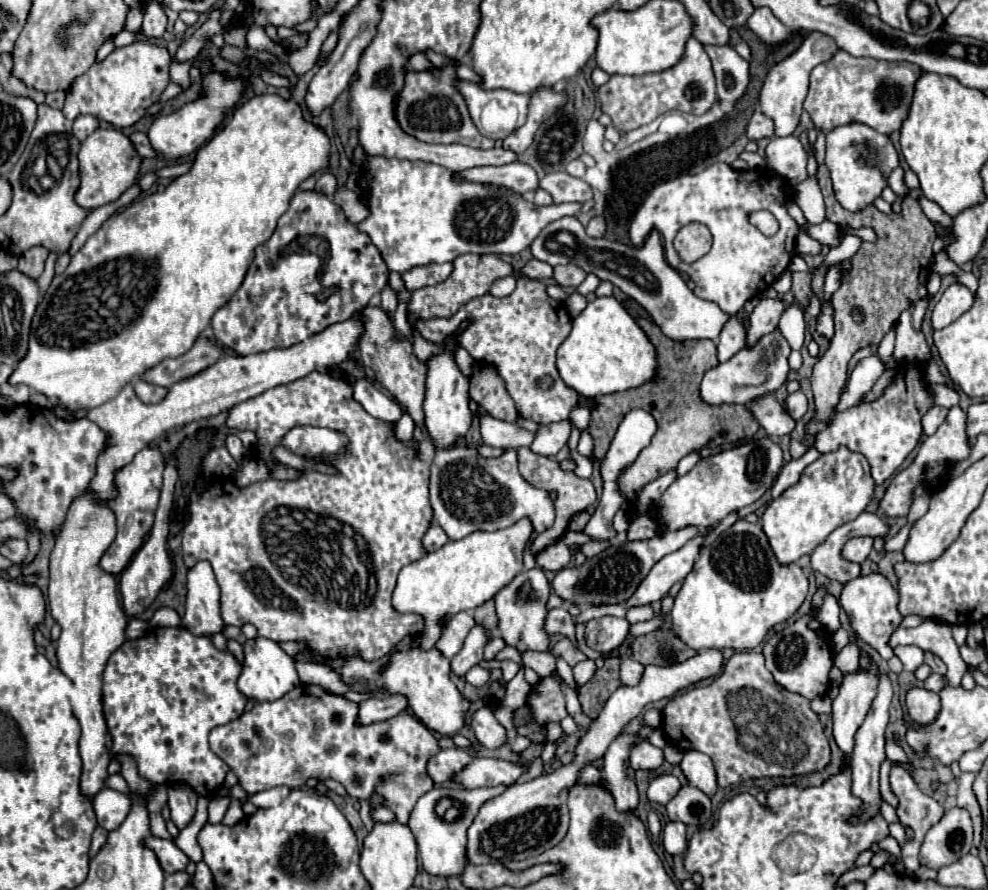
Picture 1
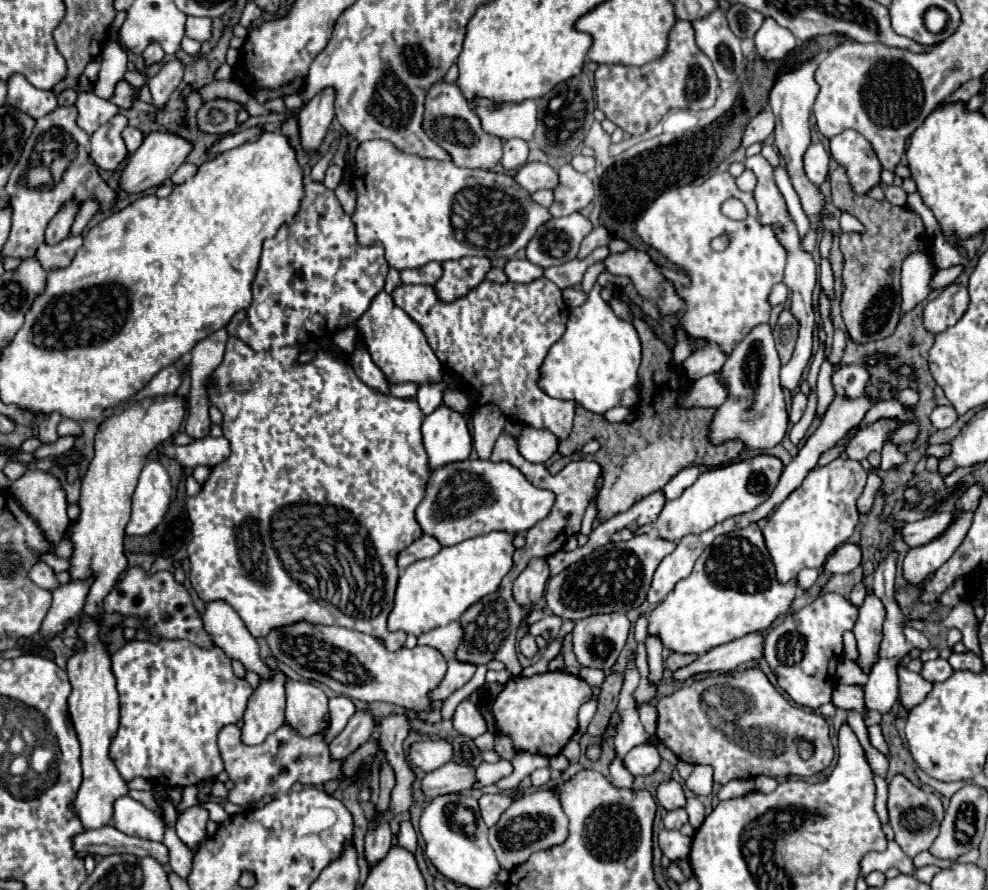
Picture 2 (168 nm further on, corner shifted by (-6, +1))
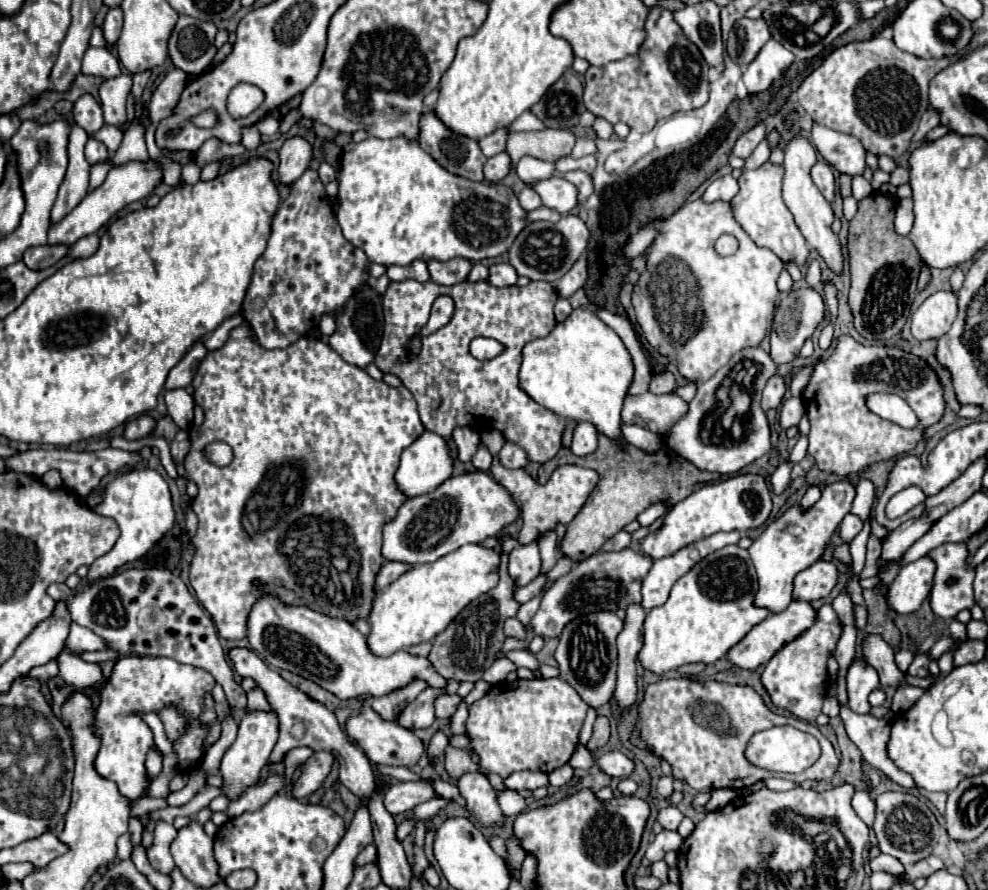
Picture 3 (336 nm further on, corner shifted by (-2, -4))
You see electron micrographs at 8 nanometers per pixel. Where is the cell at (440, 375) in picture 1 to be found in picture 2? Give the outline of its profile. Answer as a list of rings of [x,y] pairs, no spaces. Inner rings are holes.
[[[444,402],[424,418],[422,424],[424,448],[432,470],[450,464],[452,460],[466,460],[472,450],[472,436],[464,414],[448,408]]]

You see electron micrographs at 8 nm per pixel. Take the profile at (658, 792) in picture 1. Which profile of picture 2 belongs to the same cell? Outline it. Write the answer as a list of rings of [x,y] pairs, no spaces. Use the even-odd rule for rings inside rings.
[[[676,780],[662,782],[662,784],[656,788],[656,798],[658,798],[658,802],[660,802],[666,810],[680,808],[680,806],[686,804],[684,788],[682,788],[682,784],[676,782]]]

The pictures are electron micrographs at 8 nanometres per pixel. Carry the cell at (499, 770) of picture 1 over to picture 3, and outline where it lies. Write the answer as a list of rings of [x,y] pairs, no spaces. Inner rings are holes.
[[[420,781],[420,783],[394,783],[390,785],[384,795],[384,807],[390,815],[398,815],[398,813],[406,813],[410,809],[414,809],[416,805],[428,801],[434,797],[434,789],[430,787],[430,783]]]

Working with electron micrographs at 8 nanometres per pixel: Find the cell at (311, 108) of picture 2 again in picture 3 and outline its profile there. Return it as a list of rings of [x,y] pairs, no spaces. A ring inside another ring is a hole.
[[[294,137],[284,141],[284,145],[278,151],[278,157],[278,183],[292,185],[304,173],[304,169],[308,169],[312,147],[304,137]]]

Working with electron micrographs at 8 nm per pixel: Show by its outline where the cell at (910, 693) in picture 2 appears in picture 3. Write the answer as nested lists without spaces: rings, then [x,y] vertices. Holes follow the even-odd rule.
[[[864,633],[860,651],[862,651],[866,663],[872,665],[878,671],[882,687],[906,685],[904,683],[904,673],[894,663],[894,649],[880,635]]]

